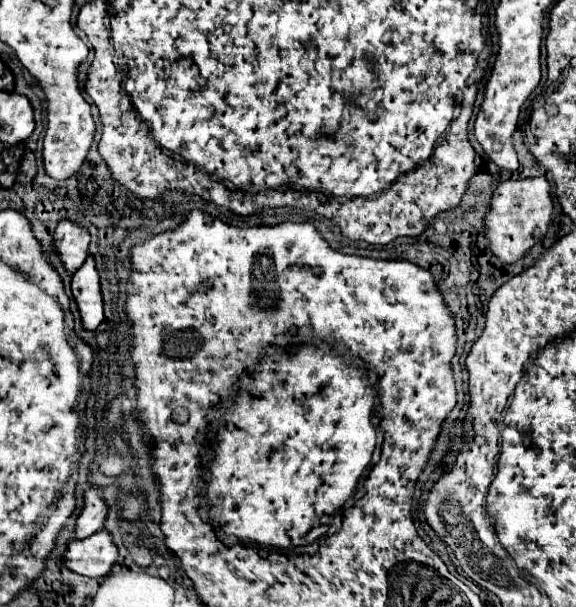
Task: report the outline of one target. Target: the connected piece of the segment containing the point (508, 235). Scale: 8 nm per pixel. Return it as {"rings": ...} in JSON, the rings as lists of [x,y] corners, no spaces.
{"rings":[[[543,176],[501,182],[493,192],[490,210],[485,217],[485,237],[489,242],[489,250],[505,264],[517,262],[533,244],[537,244],[547,234],[551,210],[551,188]]]}

